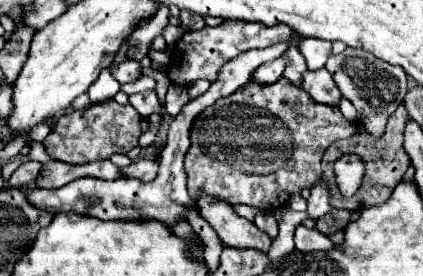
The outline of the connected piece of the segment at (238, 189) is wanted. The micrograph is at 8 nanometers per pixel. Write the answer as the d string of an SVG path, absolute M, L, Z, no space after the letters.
M284 77L264 87L248 83L238 89L238 93L204 109L204 113L194 121L192 145L186 153L188 193L194 203L202 193L206 193L230 205L246 203L258 207L260 211L276 211L284 207L292 195L302 189L310 189L314 181L320 179L320 161L324 151L330 147L330 141L338 141L338 137L352 137L354 129L356 125L344 119L338 107L312 101L302 89L290 85Z

